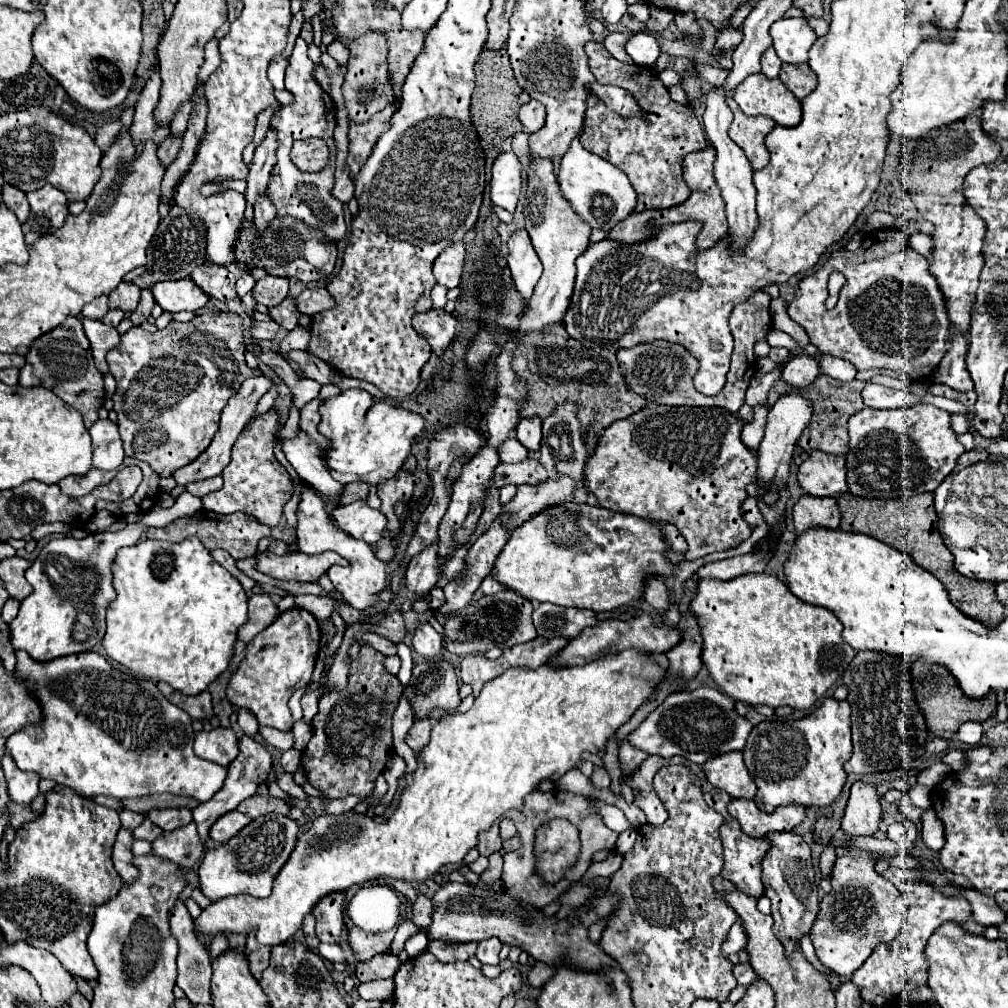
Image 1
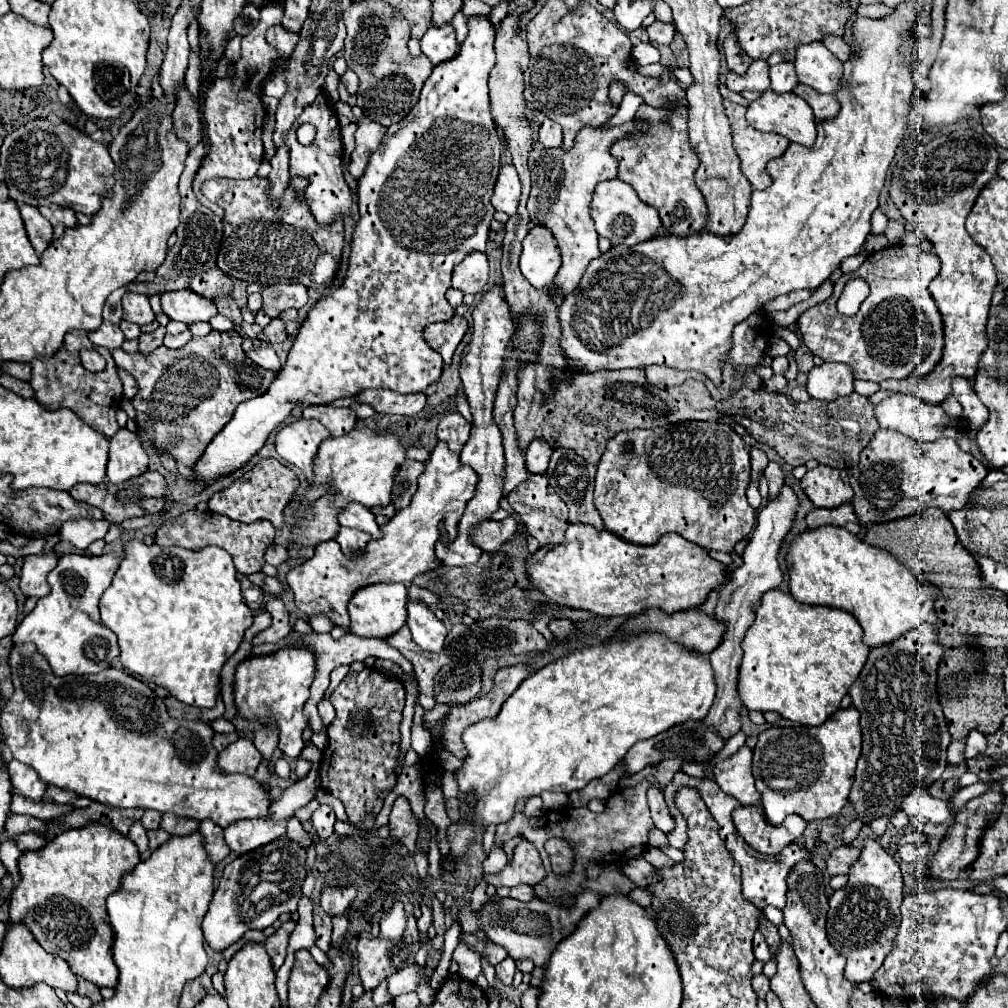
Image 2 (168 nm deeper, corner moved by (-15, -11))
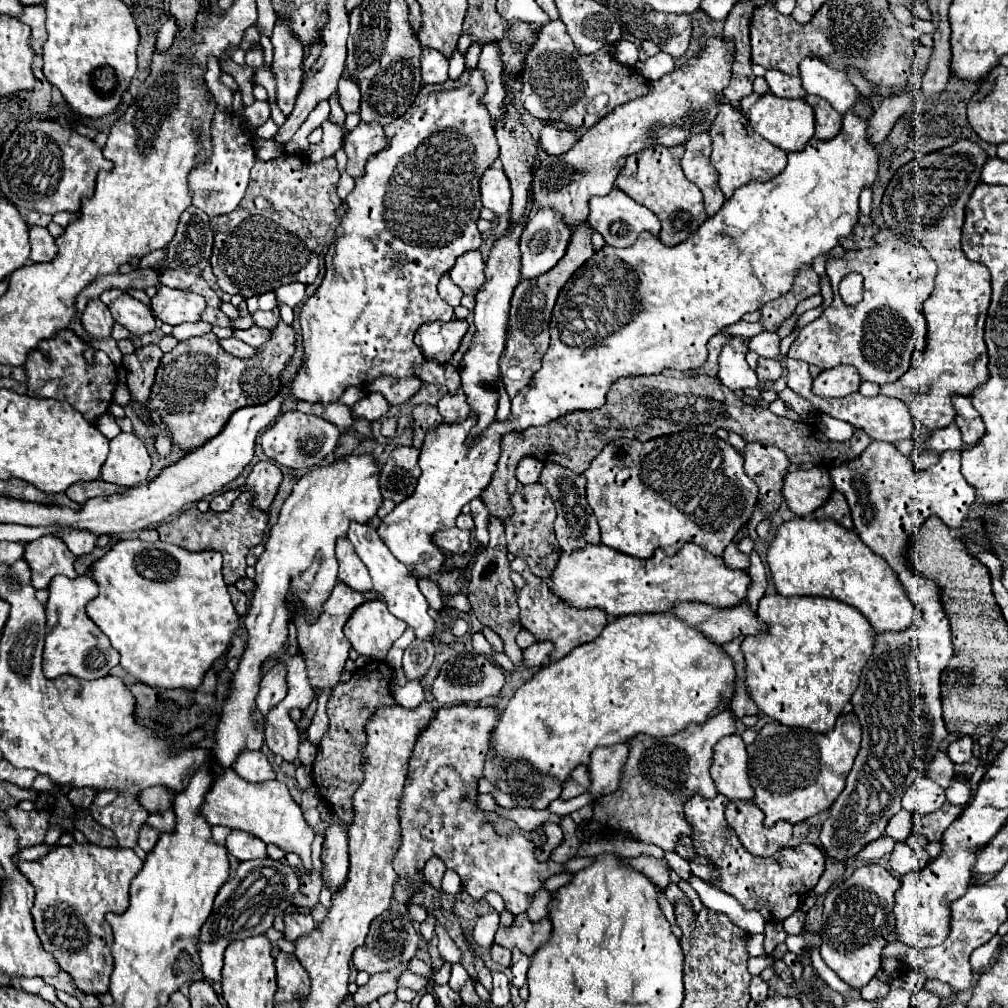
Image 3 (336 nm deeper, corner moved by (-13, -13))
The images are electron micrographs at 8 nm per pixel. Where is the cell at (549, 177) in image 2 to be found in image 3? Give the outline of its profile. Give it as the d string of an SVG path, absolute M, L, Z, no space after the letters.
M720 36L708 38L706 48L696 58L666 74L662 80L652 82L652 88L646 96L614 108L614 112L588 128L574 144L574 148L570 148L562 156L544 154L542 160L534 166L530 188L534 206L554 208L554 212L562 216L568 228L576 228L584 220L588 220L590 196L608 194L612 190L626 156L640 152L642 148L648 148L652 144L684 144L690 134L708 130L714 120L714 112L718 110L714 94L722 92L732 74L732 52L732 42L726 42Z

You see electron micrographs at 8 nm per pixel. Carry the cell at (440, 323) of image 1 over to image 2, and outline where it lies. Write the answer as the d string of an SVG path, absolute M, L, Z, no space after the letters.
M454 316L454 318L450 318L450 320L446 320L446 322L430 324L430 326L424 330L424 340L428 342L428 346L430 346L432 350L436 350L436 352L442 356L444 366L450 366L452 354L454 354L456 346L462 342L466 330L468 330L466 318Z

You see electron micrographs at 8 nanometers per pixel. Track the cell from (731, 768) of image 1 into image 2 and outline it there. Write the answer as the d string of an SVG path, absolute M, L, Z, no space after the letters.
M742 746L736 754L716 762L714 780L722 792L734 796L740 804L760 804L760 792L754 786L752 776L752 750Z

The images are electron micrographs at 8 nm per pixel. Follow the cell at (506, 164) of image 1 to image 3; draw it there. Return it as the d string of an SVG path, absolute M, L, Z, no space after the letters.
M488 168L482 176L480 184L480 194L484 196L484 208L490 208L496 216L504 216L510 212L510 180L504 174L504 170L498 168Z

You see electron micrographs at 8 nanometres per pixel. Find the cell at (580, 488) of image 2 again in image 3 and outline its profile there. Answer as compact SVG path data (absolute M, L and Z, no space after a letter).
M548 462L542 470L540 484L550 492L552 500L556 504L556 510L558 510L554 530L556 530L560 550L572 552L574 548L582 548L584 544L600 544L600 528L598 528L596 516L594 516L594 512L586 500L586 478L584 478L584 474L576 474L570 468Z

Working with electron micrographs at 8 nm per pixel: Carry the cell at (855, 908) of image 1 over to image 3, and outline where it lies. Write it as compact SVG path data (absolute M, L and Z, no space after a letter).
M864 864L860 868L856 868L852 872L850 878L836 882L824 898L824 924L820 930L820 938L822 938L822 946L820 946L820 954L824 958L824 962L850 986L854 988L862 988L866 986L876 972L880 970L880 956L882 956L882 948L888 942L888 936L894 934L896 930L896 916L892 912L894 908L894 894L900 886L900 880L894 878L886 868L882 868L880 864Z

